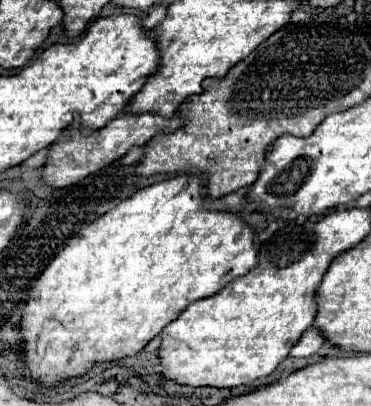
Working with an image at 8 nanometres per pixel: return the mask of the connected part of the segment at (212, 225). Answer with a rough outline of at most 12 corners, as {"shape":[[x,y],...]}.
{"shape":[[197,176],[85,226],[21,314],[45,388],[257,266]]}

